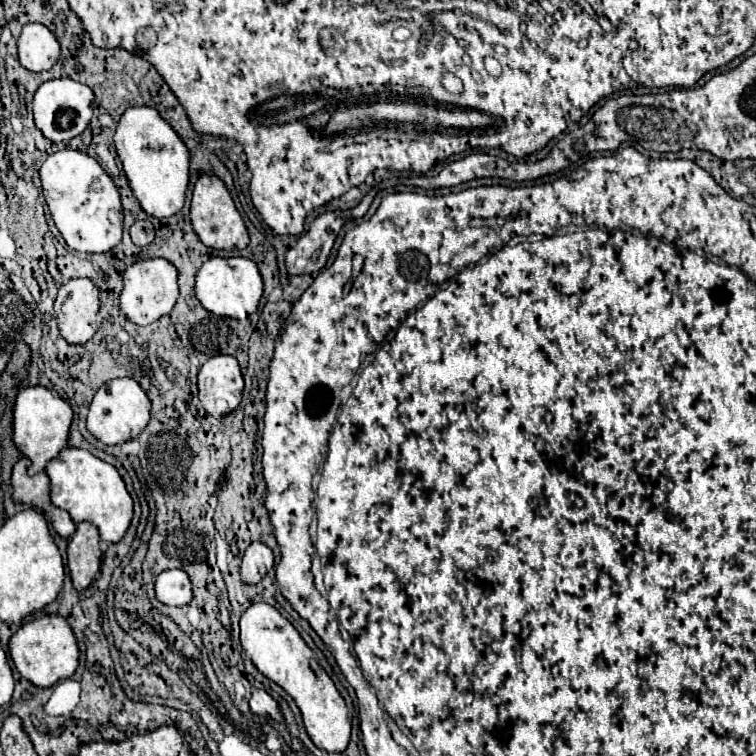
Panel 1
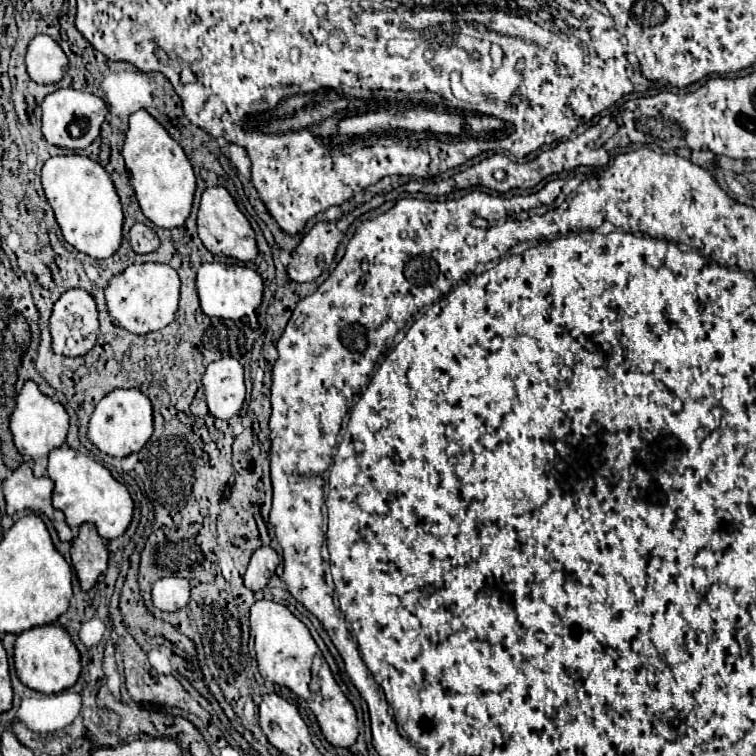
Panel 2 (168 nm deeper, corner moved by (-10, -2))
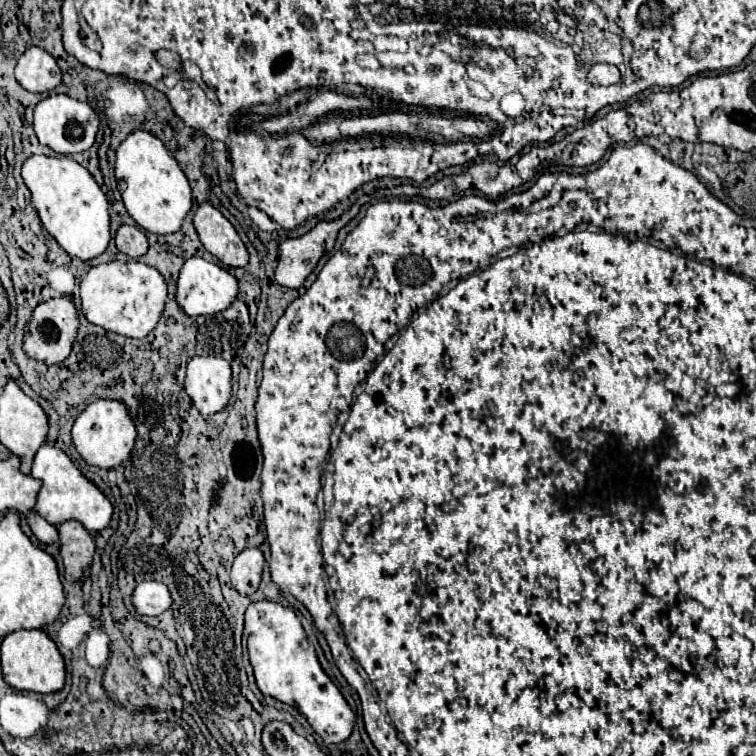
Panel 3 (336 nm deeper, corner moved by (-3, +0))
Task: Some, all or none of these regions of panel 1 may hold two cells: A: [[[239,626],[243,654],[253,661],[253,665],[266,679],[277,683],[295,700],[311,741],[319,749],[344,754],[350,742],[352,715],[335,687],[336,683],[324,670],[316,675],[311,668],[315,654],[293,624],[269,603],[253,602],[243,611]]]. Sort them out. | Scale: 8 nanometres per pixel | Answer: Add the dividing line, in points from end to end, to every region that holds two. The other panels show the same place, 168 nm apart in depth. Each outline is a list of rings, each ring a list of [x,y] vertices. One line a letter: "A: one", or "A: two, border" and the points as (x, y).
A: one

